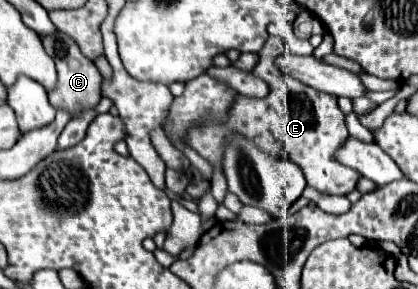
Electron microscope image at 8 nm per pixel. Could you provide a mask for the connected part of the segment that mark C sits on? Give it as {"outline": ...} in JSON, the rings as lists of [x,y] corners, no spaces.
{"outline":[[[56,32],[54,36],[40,36],[44,50],[48,52],[48,56],[52,56],[56,70],[58,70],[58,82],[54,92],[48,92],[50,104],[54,108],[66,108],[72,116],[76,116],[78,112],[86,110],[86,108],[94,108],[100,102],[100,86],[102,86],[102,76],[98,72],[98,68],[94,66],[94,62],[90,62],[80,46],[70,40],[70,36]]]}

